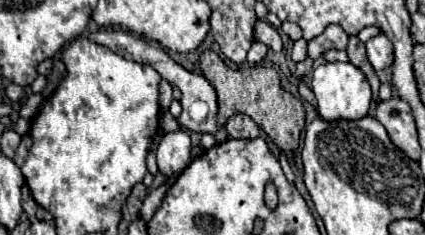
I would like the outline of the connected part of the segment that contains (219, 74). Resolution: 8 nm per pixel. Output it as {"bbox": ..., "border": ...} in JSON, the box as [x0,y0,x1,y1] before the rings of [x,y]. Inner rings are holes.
{"bbox":[201,50,305,164],"border":[[[207,50],[201,54],[201,70],[203,76],[213,84],[219,96],[219,114],[217,114],[217,126],[223,128],[235,112],[243,112],[259,124],[259,128],[275,142],[279,152],[283,152],[289,160],[289,164],[295,164],[295,150],[299,148],[301,132],[305,130],[305,110],[301,100],[285,92],[279,84],[279,74],[273,68],[229,68],[215,52]]]}

